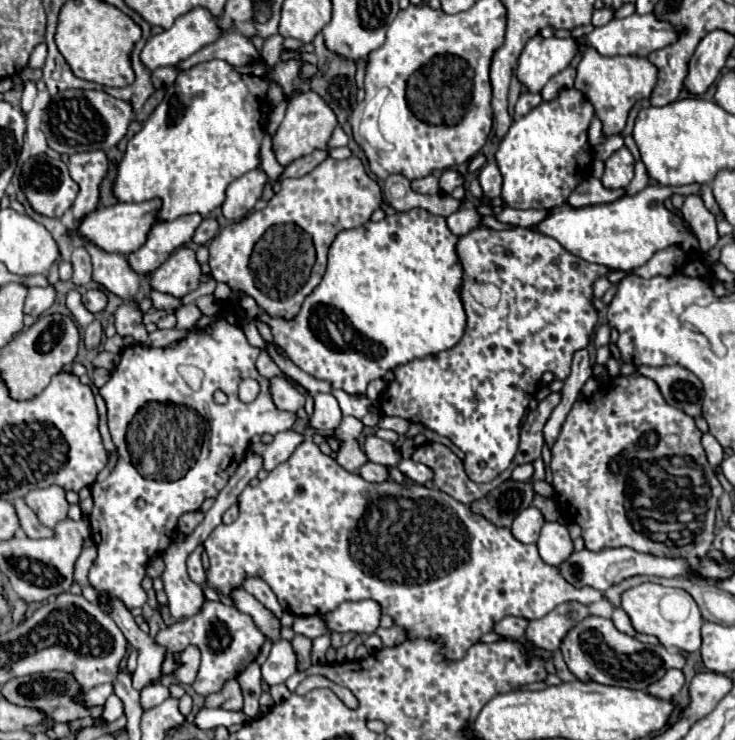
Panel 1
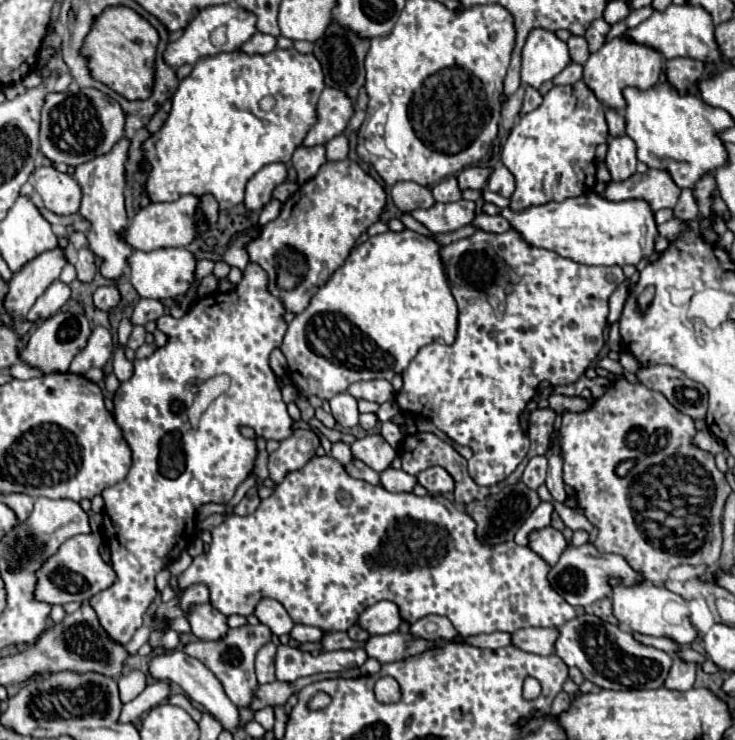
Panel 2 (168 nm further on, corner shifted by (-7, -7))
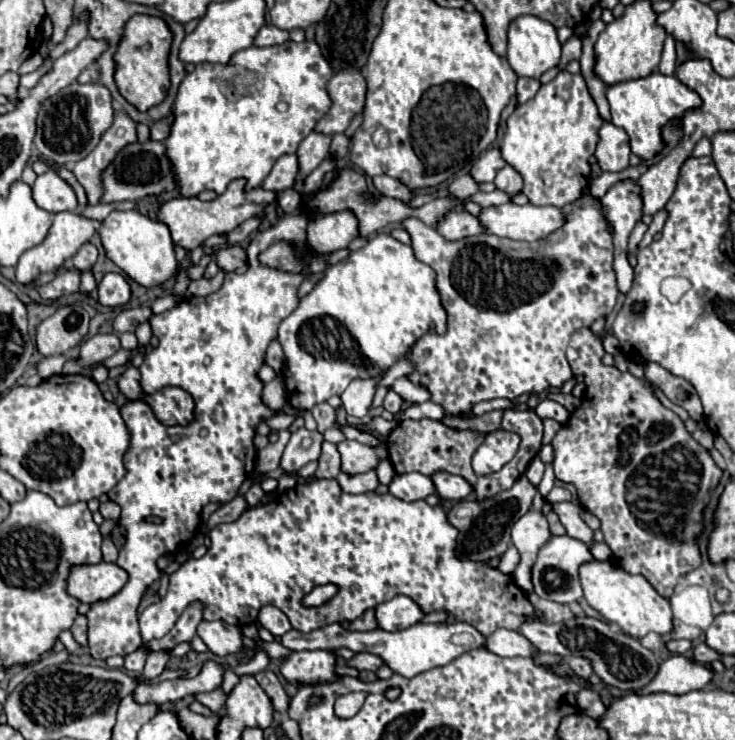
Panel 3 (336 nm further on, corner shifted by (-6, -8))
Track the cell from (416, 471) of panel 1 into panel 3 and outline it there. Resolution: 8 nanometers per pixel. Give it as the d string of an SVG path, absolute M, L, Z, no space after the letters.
M435 472L431 476L431 480L437 488L437 494L441 498L447 498L447 500L465 500L473 492L471 484L467 484L467 480L463 480L463 476L453 476L447 472Z

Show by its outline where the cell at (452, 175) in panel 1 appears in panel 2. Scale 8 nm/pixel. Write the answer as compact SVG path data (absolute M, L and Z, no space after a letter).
M468 167L458 175L458 187L462 191L466 189L482 189L490 177L492 169L488 167Z

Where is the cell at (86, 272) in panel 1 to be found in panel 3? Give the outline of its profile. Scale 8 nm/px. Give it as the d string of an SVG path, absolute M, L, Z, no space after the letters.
M85 242L79 250L77 250L77 254L73 256L73 266L77 268L77 270L87 270L87 268L91 268L93 264L97 262L97 248L93 246L93 244L89 244L89 242Z

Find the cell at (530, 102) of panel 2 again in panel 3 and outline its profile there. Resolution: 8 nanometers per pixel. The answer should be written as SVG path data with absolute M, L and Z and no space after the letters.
M521 76L517 80L517 102L523 104L527 100L531 100L539 90L539 80L531 80L531 78L525 78Z

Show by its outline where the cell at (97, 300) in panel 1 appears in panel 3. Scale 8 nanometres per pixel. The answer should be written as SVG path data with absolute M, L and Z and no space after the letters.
M109 272L99 282L99 302L103 306L123 306L131 298L131 286L125 276L117 272Z

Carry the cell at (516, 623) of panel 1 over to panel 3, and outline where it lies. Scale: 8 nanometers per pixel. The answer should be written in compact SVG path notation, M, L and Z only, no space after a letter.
M419 622L411 628L399 630L399 632L387 632L387 630L371 630L371 632L349 632L341 624L329 624L325 628L313 630L309 634L303 634L299 630L289 630L287 634L281 636L279 640L287 650L337 650L337 648L349 648L353 652L371 652L381 656L387 666L405 676L413 678L419 672L431 670L435 666L445 666L457 656L481 648L485 644L485 638L481 632L477 632L471 624L467 622L443 622L443 624L427 624Z

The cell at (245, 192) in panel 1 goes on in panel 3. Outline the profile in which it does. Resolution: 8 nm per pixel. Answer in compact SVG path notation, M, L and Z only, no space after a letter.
M287 154L287 156L281 156L271 174L263 180L263 188L265 190L273 190L273 192L279 192L279 190L285 190L289 186L295 184L295 178L299 174L299 160L297 160L297 154Z

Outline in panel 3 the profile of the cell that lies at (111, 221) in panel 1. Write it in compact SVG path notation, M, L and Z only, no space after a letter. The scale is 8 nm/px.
M233 180L221 196L217 196L211 202L201 202L199 198L175 198L169 200L161 206L159 210L159 220L165 222L171 230L173 242L177 246L183 246L185 250L193 250L201 246L209 236L213 234L227 234L247 218L257 216L267 204L275 200L275 192L263 190L263 188L251 188L249 192L245 190L245 180Z

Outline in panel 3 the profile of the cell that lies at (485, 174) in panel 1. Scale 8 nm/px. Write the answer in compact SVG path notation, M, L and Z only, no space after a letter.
M505 166L503 170L497 172L495 176L495 186L503 192L509 192L509 194L517 194L523 190L523 178L519 176L519 172L511 166Z

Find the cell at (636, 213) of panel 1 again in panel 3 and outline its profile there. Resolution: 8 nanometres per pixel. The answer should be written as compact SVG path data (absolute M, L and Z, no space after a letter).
M501 204L481 208L479 222L487 234L495 234L511 240L539 240L549 236L553 230L563 226L563 212L555 206L535 206L535 204Z

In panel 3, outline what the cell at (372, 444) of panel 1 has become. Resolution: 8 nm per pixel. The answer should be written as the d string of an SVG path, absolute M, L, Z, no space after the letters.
M343 440L337 444L337 450L341 454L341 472L349 476L377 468L379 460L387 456L383 446L369 448L357 440Z

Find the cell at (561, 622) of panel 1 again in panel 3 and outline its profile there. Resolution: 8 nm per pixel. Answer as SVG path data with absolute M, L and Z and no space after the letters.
M499 628L499 632L485 636L483 648L495 652L497 656L531 656L533 652L537 652L527 638L523 638L515 630L505 628Z

